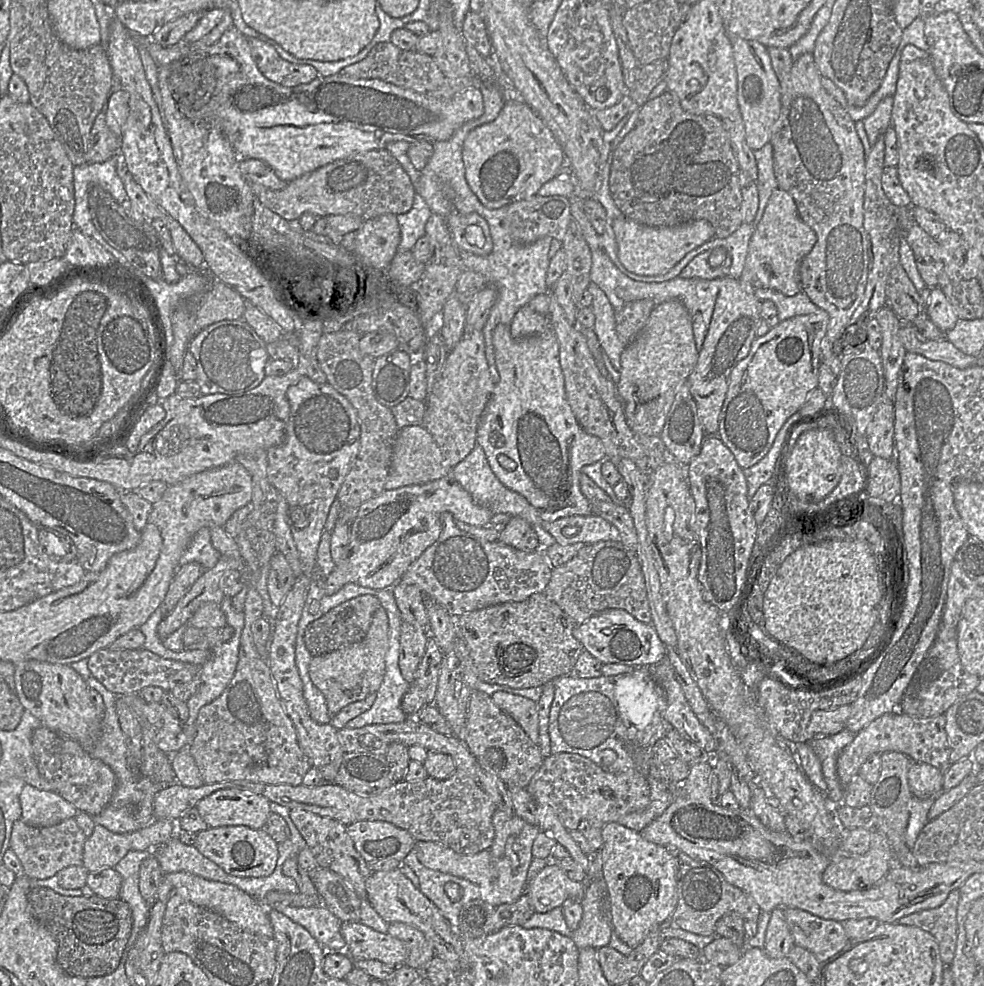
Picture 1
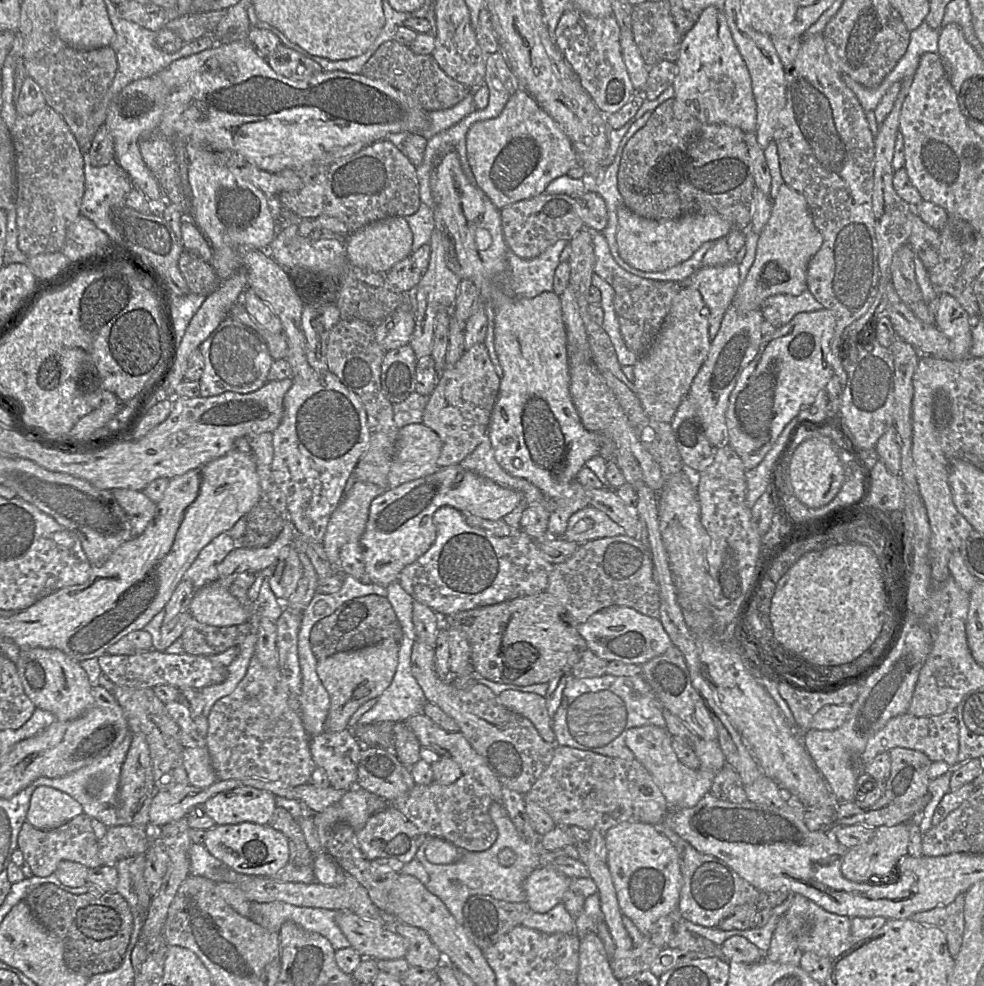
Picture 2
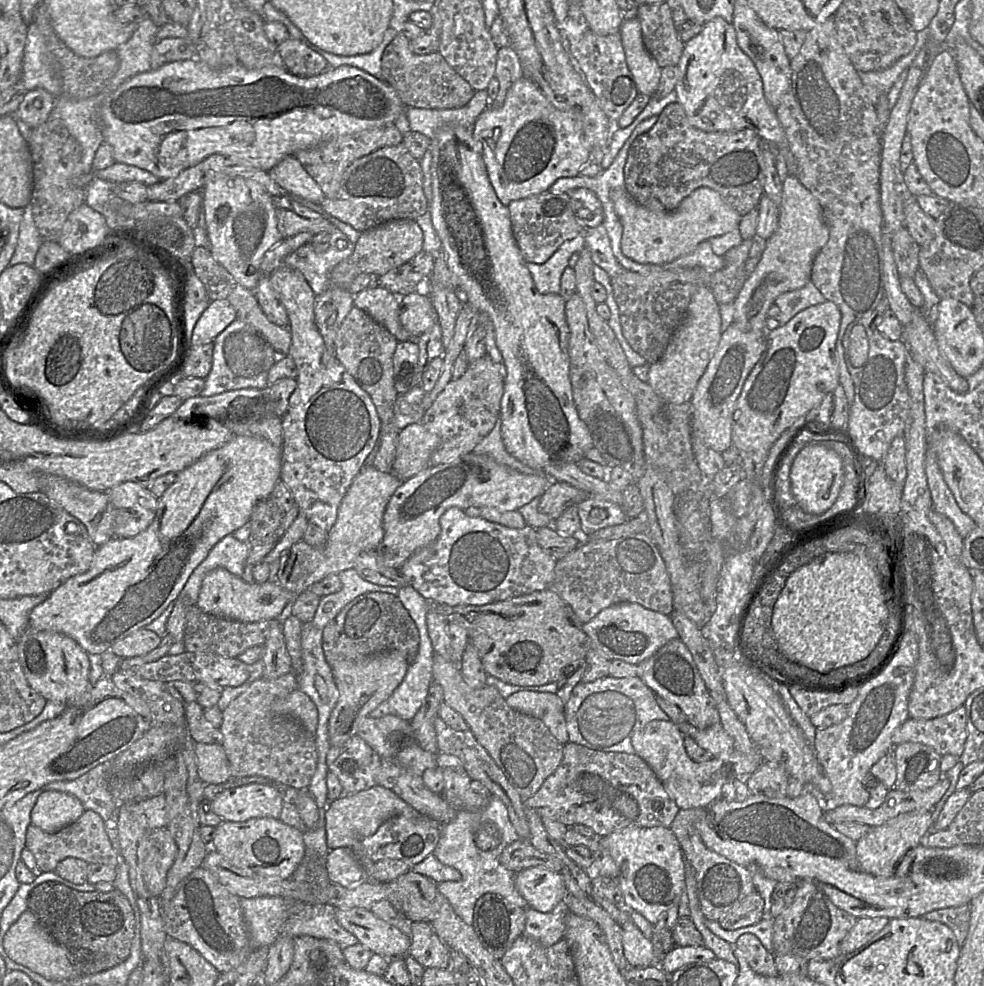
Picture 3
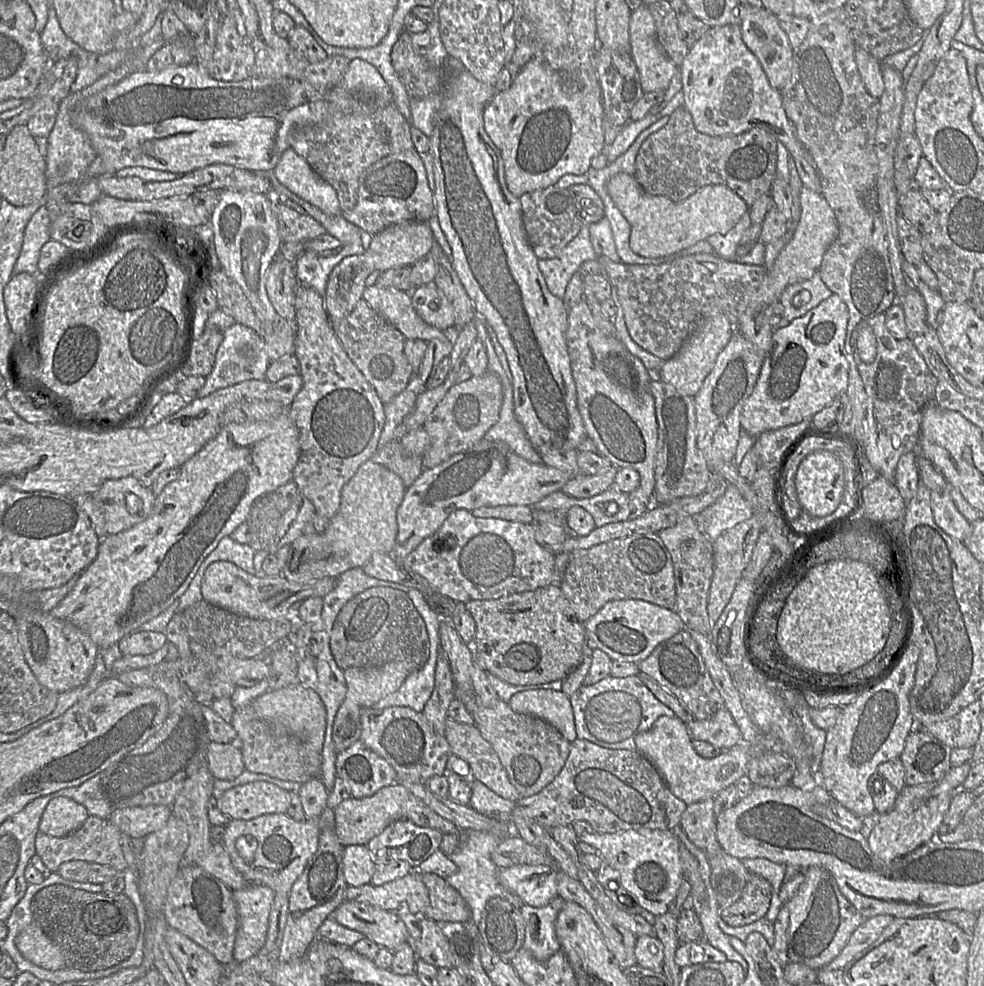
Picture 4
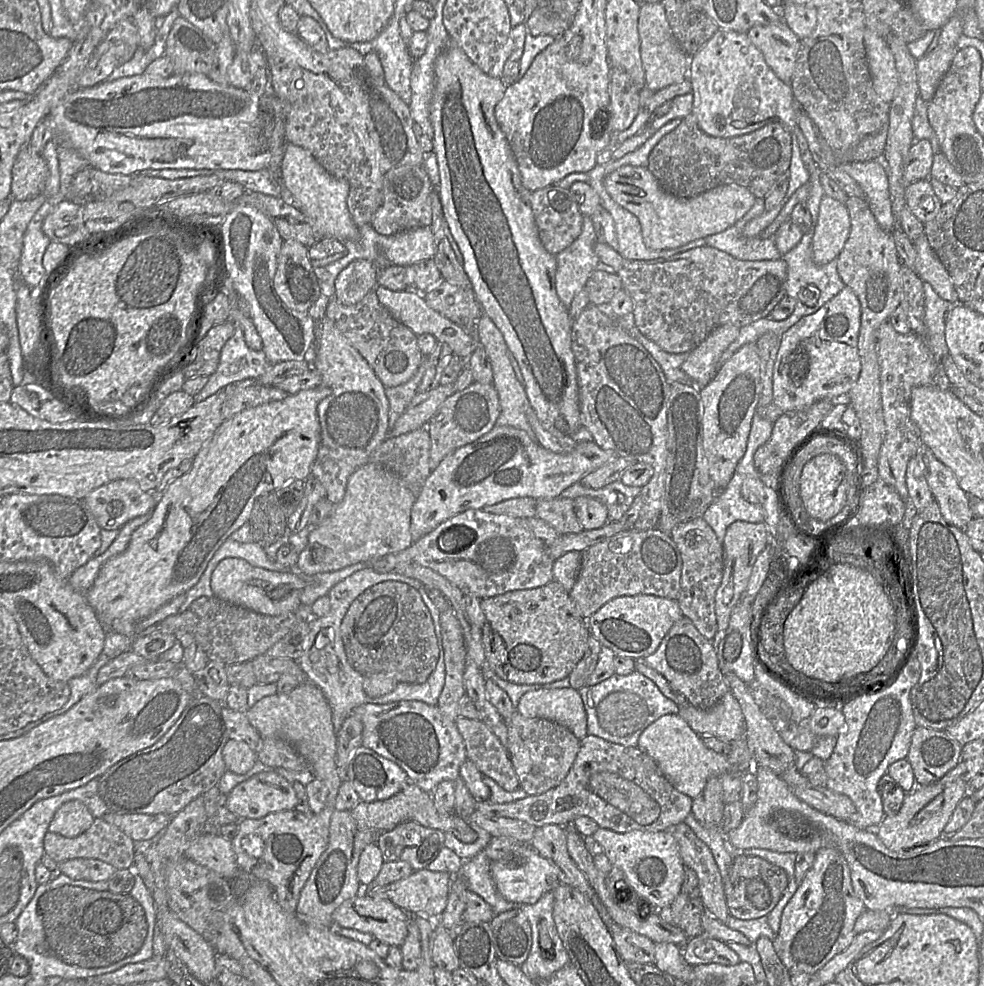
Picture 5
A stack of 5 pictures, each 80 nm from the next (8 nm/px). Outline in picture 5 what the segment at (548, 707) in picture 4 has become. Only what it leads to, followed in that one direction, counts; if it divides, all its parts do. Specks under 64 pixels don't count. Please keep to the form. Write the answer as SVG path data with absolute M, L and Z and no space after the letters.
M574 688L540 689L525 693L516 707L525 717L544 718L567 727L582 740L587 733L587 714Z

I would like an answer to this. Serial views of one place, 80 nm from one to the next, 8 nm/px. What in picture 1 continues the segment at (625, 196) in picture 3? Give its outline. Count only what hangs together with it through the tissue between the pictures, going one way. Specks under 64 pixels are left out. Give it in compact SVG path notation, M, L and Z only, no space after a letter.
M621 216L613 221L613 229L621 263L628 271L645 276L665 274L687 253L715 237L714 227L704 219L676 226L652 227Z

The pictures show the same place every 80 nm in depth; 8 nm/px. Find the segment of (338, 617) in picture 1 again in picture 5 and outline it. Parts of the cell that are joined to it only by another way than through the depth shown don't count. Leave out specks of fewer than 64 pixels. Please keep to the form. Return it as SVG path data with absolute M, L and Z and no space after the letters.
M381 582L359 595L343 618L341 635L347 660L356 671L390 674L398 683L425 683L440 656L430 611L419 591L403 582Z

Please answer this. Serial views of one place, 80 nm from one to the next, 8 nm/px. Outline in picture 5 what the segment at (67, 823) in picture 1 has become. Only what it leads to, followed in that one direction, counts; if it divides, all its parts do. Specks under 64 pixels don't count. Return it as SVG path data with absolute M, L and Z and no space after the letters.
M95 818L89 829L73 838L48 831L43 844L45 855L58 864L70 859L95 859L108 863L117 870L127 870L132 869L135 855L135 842L103 818Z

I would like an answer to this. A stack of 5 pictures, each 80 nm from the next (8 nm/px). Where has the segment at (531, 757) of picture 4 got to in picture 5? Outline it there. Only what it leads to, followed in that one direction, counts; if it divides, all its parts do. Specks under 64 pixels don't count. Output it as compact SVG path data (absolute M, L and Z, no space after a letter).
M518 711L505 719L508 738L505 745L519 779L529 796L540 795L558 786L569 773L580 750L581 740L567 727L544 718L525 717Z

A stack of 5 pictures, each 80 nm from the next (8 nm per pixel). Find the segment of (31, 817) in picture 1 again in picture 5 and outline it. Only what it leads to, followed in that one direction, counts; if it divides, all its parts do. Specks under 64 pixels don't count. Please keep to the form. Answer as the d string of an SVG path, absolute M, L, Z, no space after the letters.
M70 800L55 812L48 831L73 838L90 828L94 817L80 800Z

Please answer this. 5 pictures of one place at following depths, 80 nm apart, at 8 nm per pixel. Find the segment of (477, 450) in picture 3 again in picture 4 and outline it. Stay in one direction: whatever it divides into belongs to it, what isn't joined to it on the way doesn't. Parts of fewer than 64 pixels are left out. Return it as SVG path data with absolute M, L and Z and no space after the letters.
M476 312L472 321L477 329L478 338L485 346L488 356L488 370L496 374L501 381L503 401L498 421L486 432L483 438L488 441L505 442L517 455L532 463L539 464L542 461L539 449L532 445L523 426L515 417L512 380L504 371L496 354L492 333L485 320L486 318L482 314Z

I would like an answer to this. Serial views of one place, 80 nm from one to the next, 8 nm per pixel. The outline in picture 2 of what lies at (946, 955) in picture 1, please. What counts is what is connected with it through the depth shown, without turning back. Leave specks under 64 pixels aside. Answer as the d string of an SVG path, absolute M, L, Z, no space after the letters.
M961 893L947 906L917 912L910 919L941 930L946 936L951 956L956 958L964 934L964 905L965 895Z

